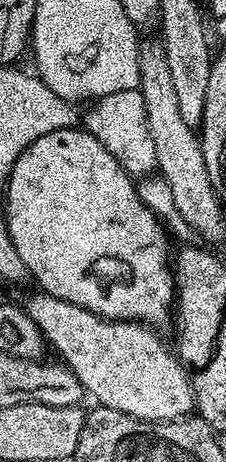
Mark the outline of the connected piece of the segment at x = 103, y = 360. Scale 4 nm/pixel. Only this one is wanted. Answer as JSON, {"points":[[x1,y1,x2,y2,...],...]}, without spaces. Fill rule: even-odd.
{"points":[[36,291,23,301,25,313,34,320,44,340,57,348,62,362,76,375,86,394,94,397,98,406,125,412,136,420,152,423,182,420,194,412,193,385,189,381,186,366,182,365,176,352,161,342,160,332,140,321,109,321,95,315,75,303,67,303,55,295]]}

